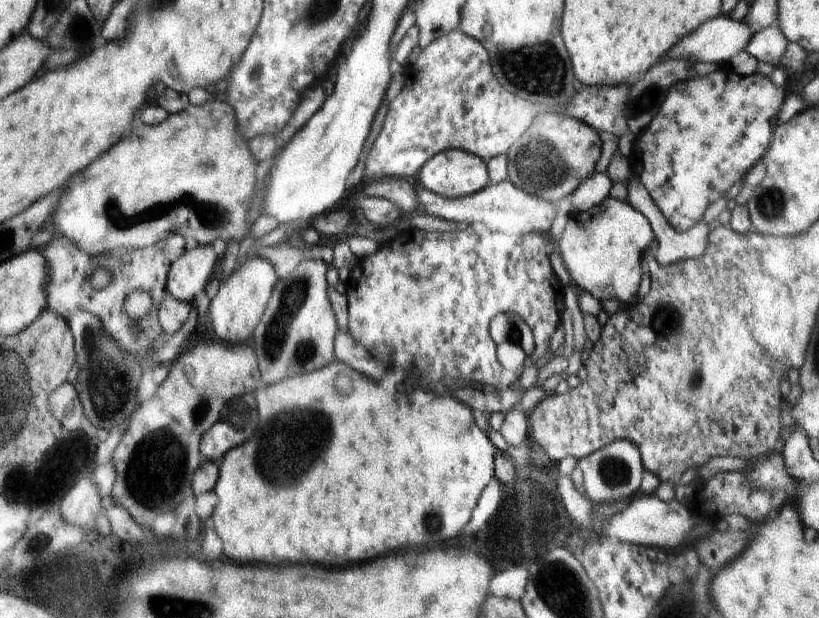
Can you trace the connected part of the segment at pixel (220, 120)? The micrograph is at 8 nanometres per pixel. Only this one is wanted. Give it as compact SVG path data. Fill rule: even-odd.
M212 99L201 106L188 103L185 110L169 114L156 126L137 123L140 128L122 138L114 150L108 150L98 162L76 174L52 214L52 224L86 254L101 255L118 248L142 250L154 246L172 234L192 238L200 246L216 239L242 242L252 234L246 212L255 195L256 158L250 154L248 140L236 126L236 114L230 104Z

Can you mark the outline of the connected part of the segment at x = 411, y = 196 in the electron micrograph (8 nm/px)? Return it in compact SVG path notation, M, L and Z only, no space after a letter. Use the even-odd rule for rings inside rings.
M380 178L366 182L364 194L372 198L380 197L392 202L402 214L418 209L416 202L416 185L414 181L402 178Z

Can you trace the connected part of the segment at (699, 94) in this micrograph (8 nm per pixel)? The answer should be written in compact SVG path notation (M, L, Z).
M719 66L716 72L706 76L694 76L672 84L662 104L662 112L637 136L636 146L642 160L640 182L674 230L684 232L694 228L702 220L706 208L724 197L733 184L764 158L772 142L770 124L773 118L778 119L786 91L765 75L758 72L739 75L728 66Z

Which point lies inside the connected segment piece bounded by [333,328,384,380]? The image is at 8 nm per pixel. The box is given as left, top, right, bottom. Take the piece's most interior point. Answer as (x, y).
(347, 349)

